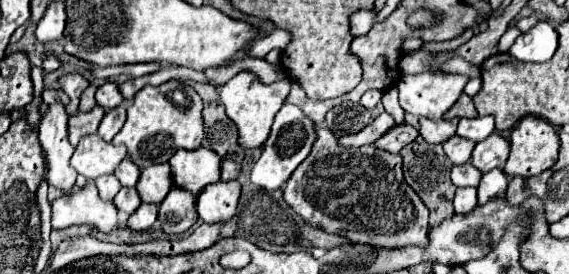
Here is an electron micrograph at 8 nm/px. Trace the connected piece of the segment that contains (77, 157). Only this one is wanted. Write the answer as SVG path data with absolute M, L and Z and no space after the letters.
M86 135L80 139L70 165L86 179L96 179L100 175L112 175L124 155L124 145L112 145L98 135Z

